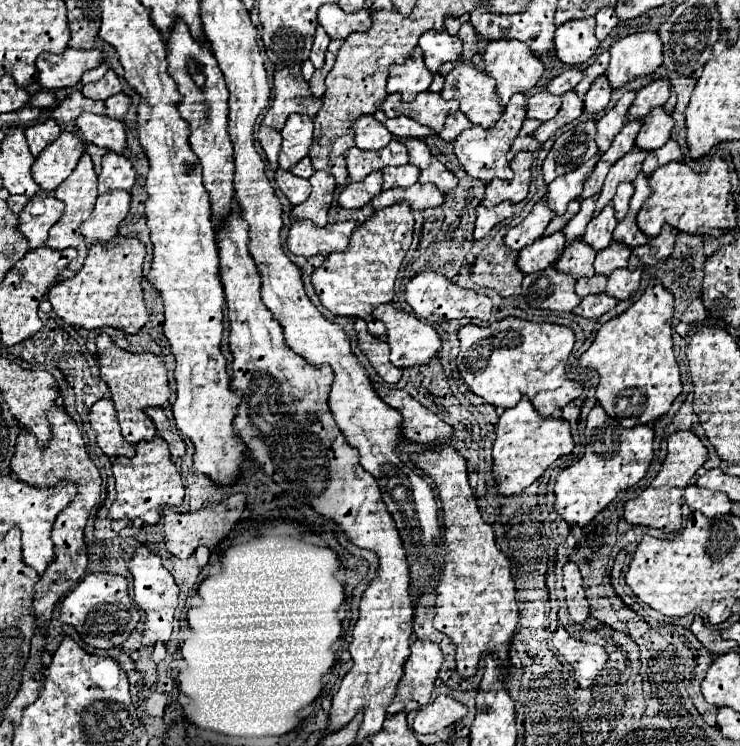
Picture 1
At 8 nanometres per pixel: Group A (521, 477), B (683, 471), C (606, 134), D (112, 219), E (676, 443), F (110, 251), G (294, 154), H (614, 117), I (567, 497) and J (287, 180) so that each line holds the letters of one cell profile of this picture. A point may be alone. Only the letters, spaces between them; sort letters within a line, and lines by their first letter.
A
B E
C H
D
F
G
I
J

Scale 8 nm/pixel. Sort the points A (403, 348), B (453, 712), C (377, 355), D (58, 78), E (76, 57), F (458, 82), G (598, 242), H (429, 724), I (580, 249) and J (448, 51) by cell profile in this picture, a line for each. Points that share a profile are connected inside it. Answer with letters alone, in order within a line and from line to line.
A
B H
C
D E
F
G
I
J

